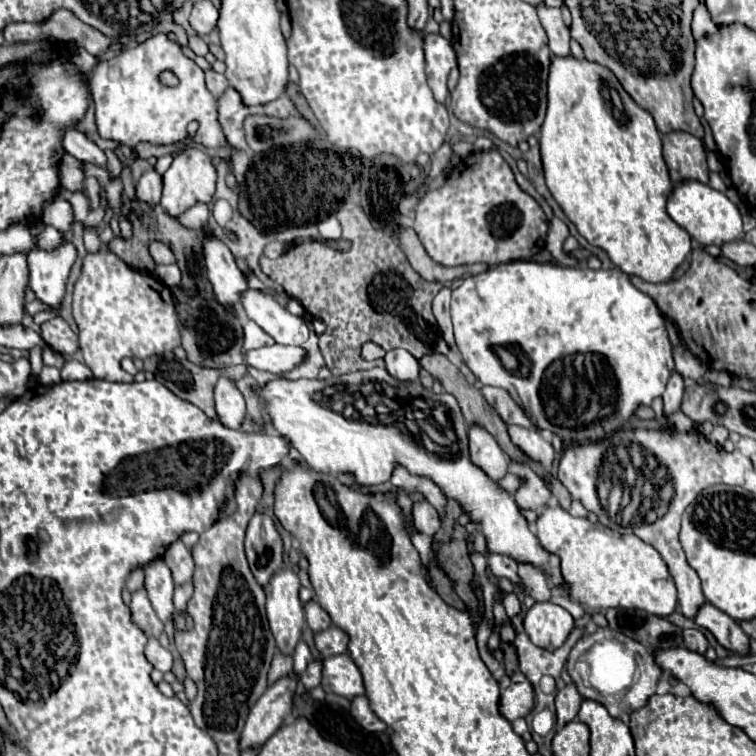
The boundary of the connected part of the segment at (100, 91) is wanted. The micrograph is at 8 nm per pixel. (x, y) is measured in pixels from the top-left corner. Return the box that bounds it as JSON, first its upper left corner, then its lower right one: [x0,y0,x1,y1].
[90,35,226,147]

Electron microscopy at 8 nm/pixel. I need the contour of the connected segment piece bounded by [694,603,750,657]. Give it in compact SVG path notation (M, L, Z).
M706 603L698 611L694 621L696 621L696 625L706 627L726 651L734 651L740 657L750 655L750 639L748 639L748 635L740 629L740 625L734 619L730 619L726 613L722 613L714 605Z

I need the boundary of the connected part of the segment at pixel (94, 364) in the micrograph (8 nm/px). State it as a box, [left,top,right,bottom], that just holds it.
[72,247,184,381]

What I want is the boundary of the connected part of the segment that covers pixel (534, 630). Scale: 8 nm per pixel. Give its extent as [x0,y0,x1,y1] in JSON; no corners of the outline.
[524,603,574,651]

